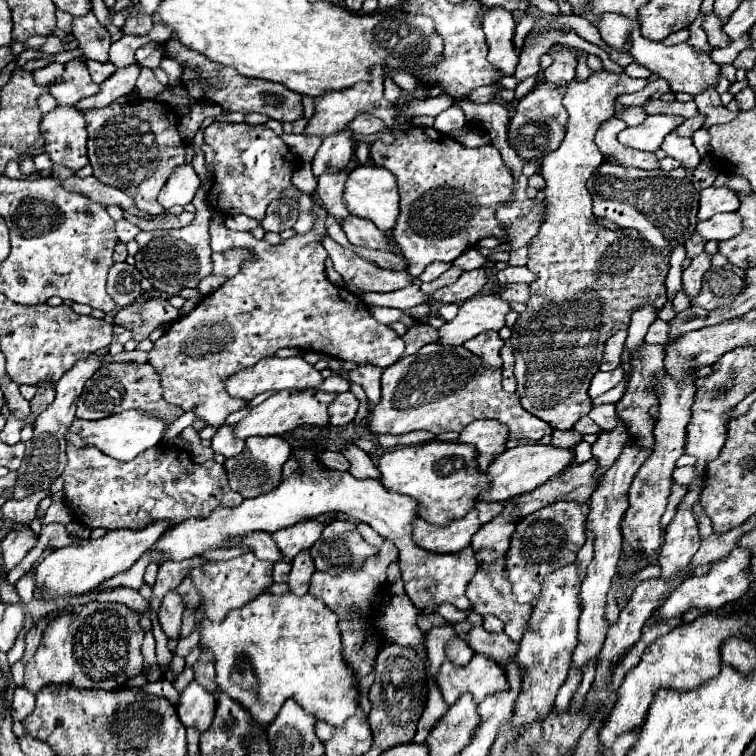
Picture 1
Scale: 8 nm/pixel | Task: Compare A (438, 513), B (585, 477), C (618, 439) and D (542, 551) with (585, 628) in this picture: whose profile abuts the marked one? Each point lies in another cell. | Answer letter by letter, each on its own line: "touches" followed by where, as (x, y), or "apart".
A: apart
B: touches (593, 491)
C: touches (615, 459)
D: touches (589, 509)

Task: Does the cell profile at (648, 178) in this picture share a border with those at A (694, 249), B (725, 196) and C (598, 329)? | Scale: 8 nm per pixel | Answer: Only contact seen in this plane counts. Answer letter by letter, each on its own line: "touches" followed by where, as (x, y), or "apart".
A: touches (689, 239)
B: touches (699, 199)
C: touches (589, 191)

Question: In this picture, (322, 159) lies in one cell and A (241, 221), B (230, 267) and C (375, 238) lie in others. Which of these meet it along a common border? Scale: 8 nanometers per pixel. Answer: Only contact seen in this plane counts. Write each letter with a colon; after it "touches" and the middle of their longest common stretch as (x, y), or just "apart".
A: apart
B: apart
C: apart

